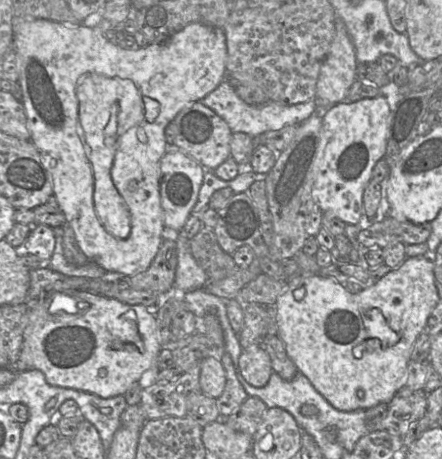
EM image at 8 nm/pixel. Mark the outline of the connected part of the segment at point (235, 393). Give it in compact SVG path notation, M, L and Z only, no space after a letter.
M225 353L220 361L225 370L226 384L217 399L217 406L220 418L224 419L235 414L249 396L236 376L229 354Z

